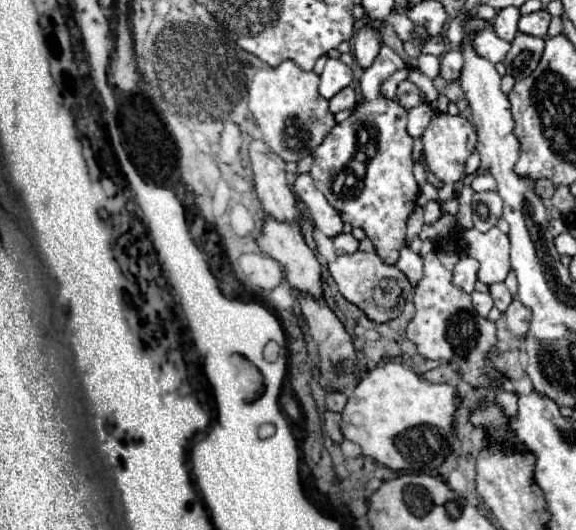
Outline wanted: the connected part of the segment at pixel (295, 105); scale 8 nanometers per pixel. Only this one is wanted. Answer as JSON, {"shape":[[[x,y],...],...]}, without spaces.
{"shape":[[[284,61],[278,67],[260,69],[250,85],[248,107],[260,127],[264,143],[284,161],[300,161],[326,139],[326,133],[336,125],[328,109],[328,99],[318,93],[320,77],[314,71],[302,71],[294,61]]]}

